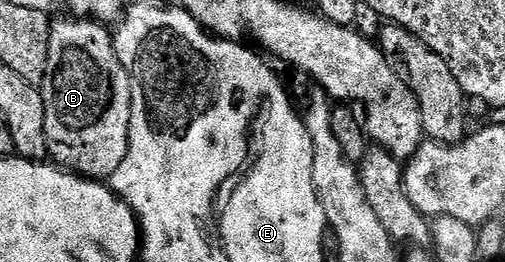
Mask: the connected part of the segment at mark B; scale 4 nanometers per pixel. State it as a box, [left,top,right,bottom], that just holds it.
[41,16,130,180]

